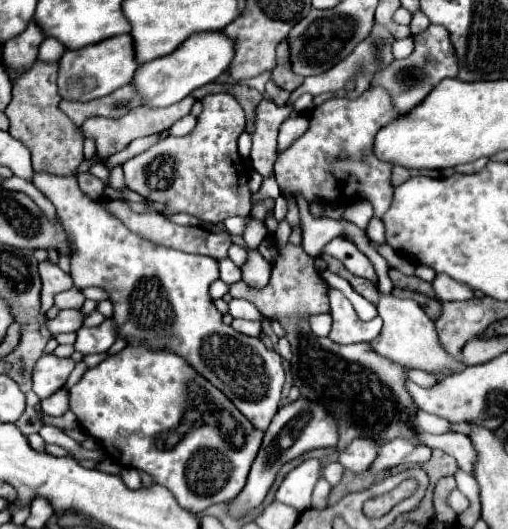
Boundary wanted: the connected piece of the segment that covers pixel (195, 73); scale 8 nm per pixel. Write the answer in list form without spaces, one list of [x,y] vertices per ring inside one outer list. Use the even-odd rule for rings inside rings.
[[[222,32],[190,36],[172,54],[142,64],[136,70],[132,86],[136,88],[136,94],[140,94],[142,106],[148,106],[148,108],[172,106],[180,102],[184,96],[188,96],[192,90],[218,78],[230,66],[234,56],[232,50],[234,50],[234,42]]]

